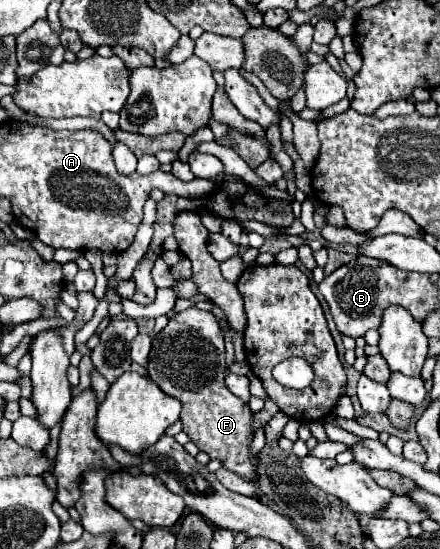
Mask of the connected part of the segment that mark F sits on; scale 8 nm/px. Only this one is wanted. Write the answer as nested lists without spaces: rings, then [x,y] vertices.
[[[188,308],[166,324],[152,340],[152,350],[148,358],[148,376],[162,388],[168,396],[182,402],[182,430],[210,458],[222,462],[224,468],[236,472],[244,480],[254,480],[258,476],[258,456],[252,456],[250,446],[254,440],[252,432],[252,410],[224,384],[226,374],[226,350],[224,332],[212,312],[202,312],[198,308]]]

